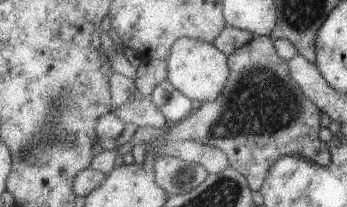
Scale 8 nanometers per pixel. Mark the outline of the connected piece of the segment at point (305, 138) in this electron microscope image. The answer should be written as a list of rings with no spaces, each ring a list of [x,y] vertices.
[[[253,37],[246,44],[227,56],[228,76],[222,90],[214,100],[204,101],[194,111],[177,123],[169,124],[168,130],[156,141],[183,141],[184,139],[213,146],[226,155],[229,166],[246,177],[252,191],[260,190],[270,165],[281,156],[295,155],[311,160],[320,166],[330,162],[327,143],[318,137],[320,111],[310,102],[292,80],[287,61],[282,60],[269,37]]]

